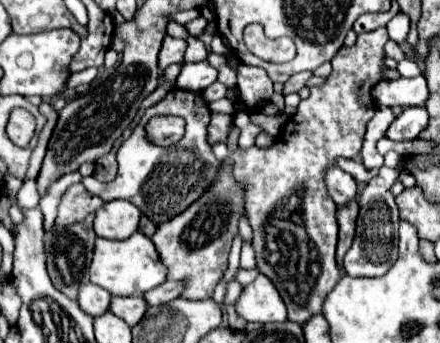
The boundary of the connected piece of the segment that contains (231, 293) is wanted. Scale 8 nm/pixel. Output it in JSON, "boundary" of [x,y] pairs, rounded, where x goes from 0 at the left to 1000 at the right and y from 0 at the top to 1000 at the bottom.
{"boundary":[[[525,819],[516,825],[516,843],[511,843],[511,866],[507,866],[507,889],[520,889],[520,883],[534,883],[543,854],[548,854],[548,831],[539,831],[539,819]]]}

